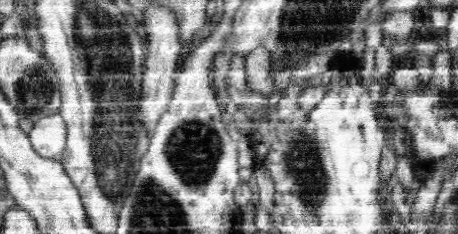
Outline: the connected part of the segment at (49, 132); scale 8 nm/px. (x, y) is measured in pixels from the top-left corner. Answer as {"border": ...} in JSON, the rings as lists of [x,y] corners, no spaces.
{"border":[[[59,112],[37,120],[27,136],[34,151],[43,158],[60,160],[66,150],[68,132]]]}

